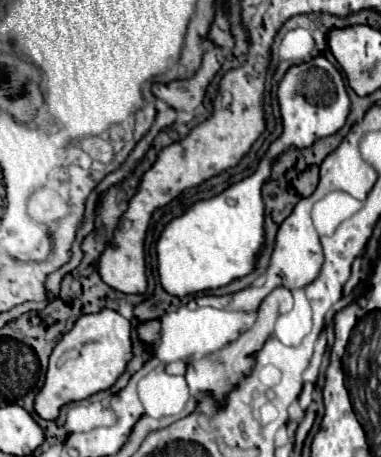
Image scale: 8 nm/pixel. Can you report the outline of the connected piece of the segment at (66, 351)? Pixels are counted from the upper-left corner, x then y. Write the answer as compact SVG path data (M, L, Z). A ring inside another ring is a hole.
M108 308L100 310L98 314L80 316L74 328L62 336L62 340L50 354L46 382L34 402L38 416L44 420L56 420L64 404L78 402L96 392L108 390L126 370L130 360L132 360L132 326L124 316Z

